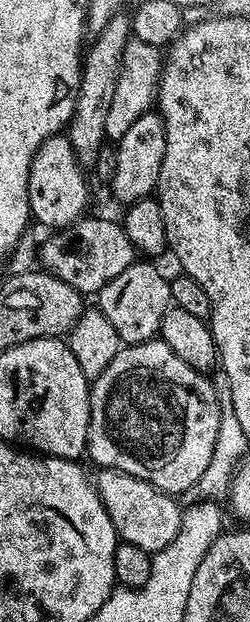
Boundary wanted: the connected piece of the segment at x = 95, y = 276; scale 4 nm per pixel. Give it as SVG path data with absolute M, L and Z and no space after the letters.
M86 216L70 227L47 236L50 237L42 244L41 267L86 296L97 294L136 260L131 240L119 221L116 223L106 218Z

